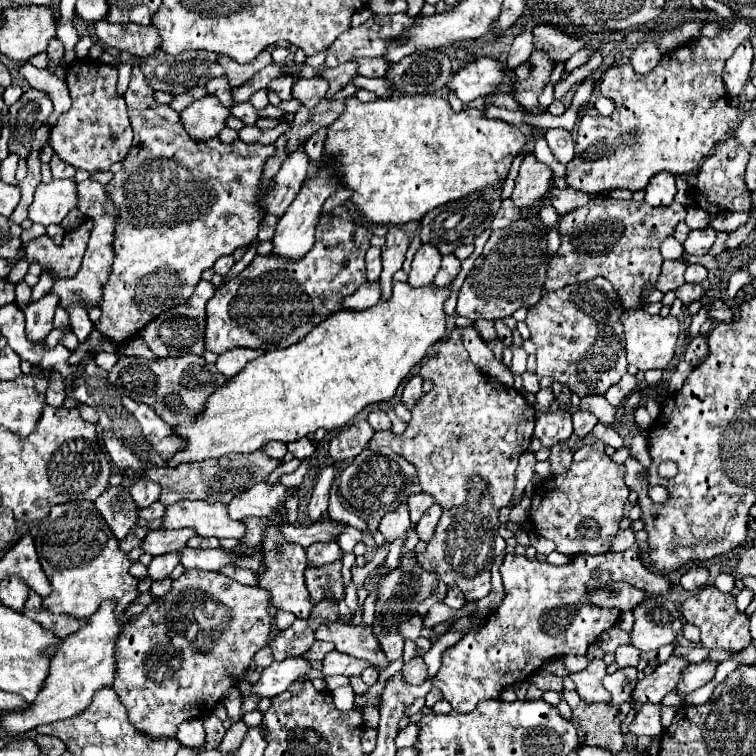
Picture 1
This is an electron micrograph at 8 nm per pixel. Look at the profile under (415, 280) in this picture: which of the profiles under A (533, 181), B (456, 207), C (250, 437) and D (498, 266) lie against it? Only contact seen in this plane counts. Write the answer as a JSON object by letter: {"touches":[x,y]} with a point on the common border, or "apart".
{"A":"apart","B":{"touches":[435,247]},"C":{"touches":[417,287]},"D":"apart"}

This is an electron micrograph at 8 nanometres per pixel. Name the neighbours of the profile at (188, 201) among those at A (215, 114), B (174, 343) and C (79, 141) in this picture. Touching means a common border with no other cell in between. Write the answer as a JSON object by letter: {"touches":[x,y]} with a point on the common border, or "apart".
{"A":{"touches":[189,134]},"B":{"touches":[169,308]},"C":{"touches":[130,124]}}

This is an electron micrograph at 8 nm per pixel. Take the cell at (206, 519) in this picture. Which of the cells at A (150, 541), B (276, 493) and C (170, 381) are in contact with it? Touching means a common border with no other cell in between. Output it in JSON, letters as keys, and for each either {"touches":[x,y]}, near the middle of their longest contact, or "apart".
{"A":{"touches":[181,528]},"B":{"touches":[231,518]},"C":"apart"}

